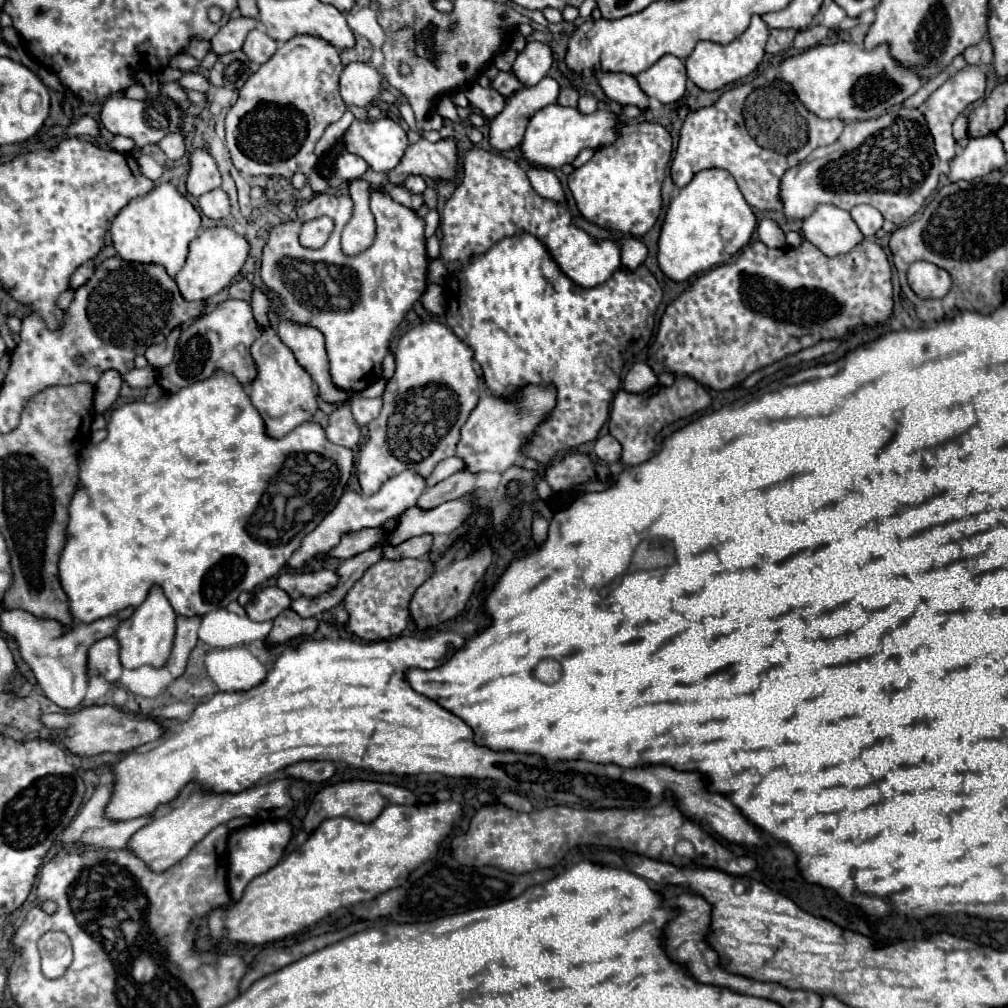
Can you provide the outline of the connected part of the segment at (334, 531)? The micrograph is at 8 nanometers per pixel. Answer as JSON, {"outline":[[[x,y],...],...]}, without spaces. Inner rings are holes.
{"outline":[[[406,470],[406,472],[390,478],[372,496],[364,498],[356,492],[344,492],[340,502],[336,504],[336,508],[332,512],[328,512],[326,518],[304,538],[304,542],[300,544],[296,554],[292,554],[292,558],[288,560],[286,566],[292,568],[292,570],[304,568],[312,558],[316,558],[316,554],[320,554],[320,550],[332,550],[332,546],[336,546],[336,542],[340,542],[340,534],[344,534],[344,530],[364,530],[364,526],[380,526],[384,520],[394,518],[396,514],[400,514],[400,510],[406,510],[408,506],[414,506],[418,496],[424,492],[424,488],[426,488],[424,478]]]}

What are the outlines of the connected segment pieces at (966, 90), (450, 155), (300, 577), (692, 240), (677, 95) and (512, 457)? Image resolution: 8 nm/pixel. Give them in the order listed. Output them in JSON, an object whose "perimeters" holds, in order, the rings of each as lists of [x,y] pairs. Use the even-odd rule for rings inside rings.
{"perimeters":[[[[966,66],[964,70],[956,72],[952,78],[948,78],[936,92],[932,92],[928,96],[928,100],[924,102],[924,118],[926,118],[926,124],[928,124],[928,130],[934,138],[934,148],[936,148],[936,154],[940,160],[944,162],[950,162],[954,156],[956,156],[956,142],[952,138],[952,122],[956,120],[958,114],[962,114],[972,102],[980,100],[984,96],[984,90],[986,90],[986,76],[984,72],[978,68],[978,66]]],[[[420,138],[416,144],[408,146],[400,164],[392,170],[392,182],[402,184],[404,174],[428,176],[434,182],[454,182],[458,172],[458,148],[454,138],[442,138],[436,144]]],[[[316,570],[316,572],[296,572],[296,574],[280,574],[276,580],[276,586],[288,592],[290,598],[300,598],[300,596],[316,596],[328,592],[332,586],[336,586],[338,576],[332,570]]],[[[700,170],[688,186],[672,198],[658,240],[658,266],[674,282],[686,282],[694,274],[726,262],[742,250],[756,228],[756,218],[730,172]]],[[[672,54],[662,56],[652,68],[636,76],[640,88],[662,104],[678,102],[686,92],[686,68],[684,60]]],[[[526,386],[518,396],[510,400],[500,400],[494,396],[480,398],[478,406],[470,412],[468,420],[460,430],[460,442],[456,444],[456,456],[464,460],[466,470],[472,474],[480,472],[504,472],[520,456],[522,440],[534,432],[538,422],[542,422],[554,408],[556,392],[554,388]]]]}

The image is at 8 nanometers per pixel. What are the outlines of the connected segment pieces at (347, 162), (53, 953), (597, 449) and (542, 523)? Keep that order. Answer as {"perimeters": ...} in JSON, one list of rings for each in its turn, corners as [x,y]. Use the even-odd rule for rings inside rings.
{"perimeters":[[[[344,152],[338,160],[336,160],[336,174],[344,180],[358,180],[364,176],[364,172],[368,170],[368,164],[364,162],[364,158]]],[[[48,932],[40,938],[38,950],[42,956],[42,972],[46,978],[58,978],[70,964],[72,946],[64,932]]],[[[610,434],[599,436],[594,446],[594,454],[606,462],[618,462],[620,460],[622,448]]],[[[534,514],[534,520],[532,520],[532,538],[536,546],[544,544],[548,538],[548,522],[538,514]]]]}

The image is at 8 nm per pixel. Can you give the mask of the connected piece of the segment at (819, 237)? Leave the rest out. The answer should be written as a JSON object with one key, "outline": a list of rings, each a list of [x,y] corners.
{"outline":[[[830,204],[818,206],[816,212],[804,220],[802,234],[830,258],[854,250],[864,240],[850,212]]]}

